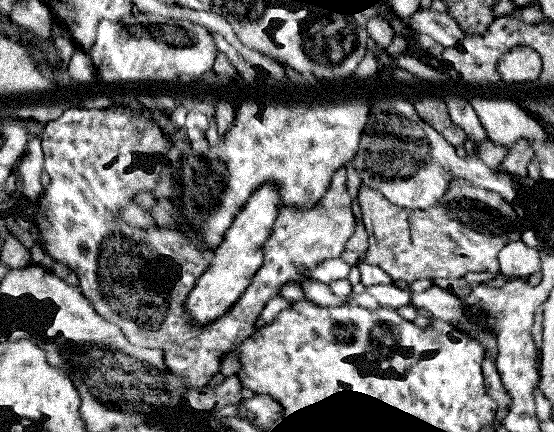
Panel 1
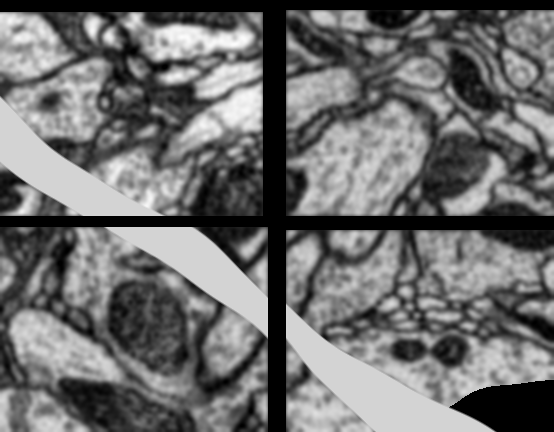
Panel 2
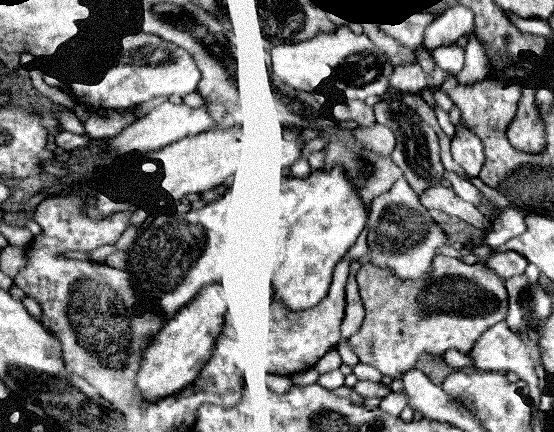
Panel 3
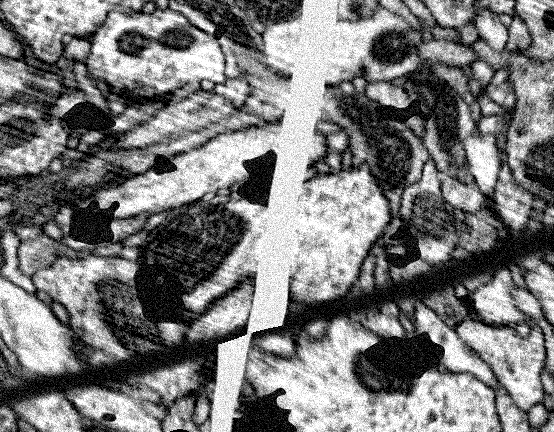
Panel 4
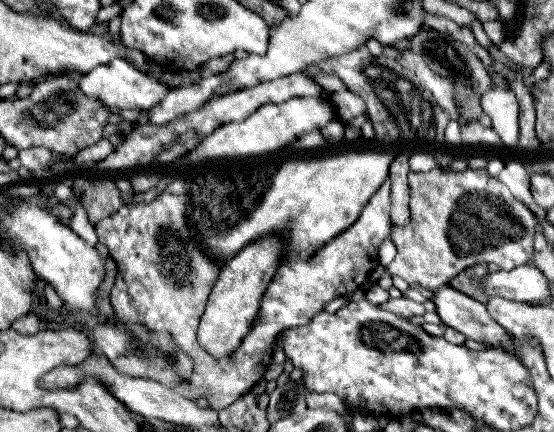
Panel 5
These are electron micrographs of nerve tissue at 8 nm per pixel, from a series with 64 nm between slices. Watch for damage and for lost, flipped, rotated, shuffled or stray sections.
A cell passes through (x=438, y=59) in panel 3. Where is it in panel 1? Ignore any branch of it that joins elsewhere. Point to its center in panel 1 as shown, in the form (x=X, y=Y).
(x=443, y=28)

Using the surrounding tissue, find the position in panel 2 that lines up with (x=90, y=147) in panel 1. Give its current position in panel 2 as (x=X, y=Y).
(x=129, y=168)

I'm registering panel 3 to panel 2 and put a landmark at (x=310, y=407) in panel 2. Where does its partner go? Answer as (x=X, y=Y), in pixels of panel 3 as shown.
(x=235, y=426)

